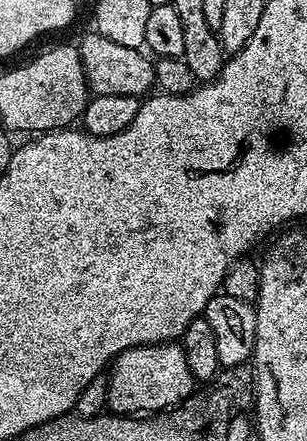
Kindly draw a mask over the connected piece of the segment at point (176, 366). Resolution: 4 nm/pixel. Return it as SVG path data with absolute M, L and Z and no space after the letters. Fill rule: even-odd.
M158 342L155 346L129 346L114 359L106 378L106 406L113 413L138 416L143 412L171 409L195 393L196 383L188 372L181 345Z

